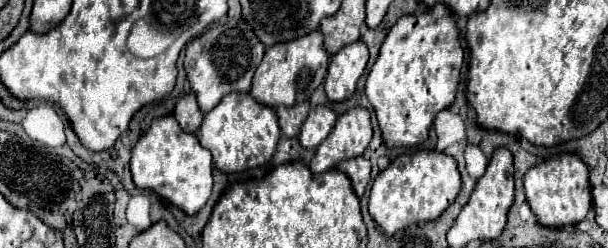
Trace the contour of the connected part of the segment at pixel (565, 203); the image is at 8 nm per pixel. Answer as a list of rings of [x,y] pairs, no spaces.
[[[574,153],[556,155],[532,169],[524,175],[526,199],[538,217],[538,221],[546,227],[564,227],[580,223],[588,209],[592,207],[592,187],[588,181],[588,165]]]

